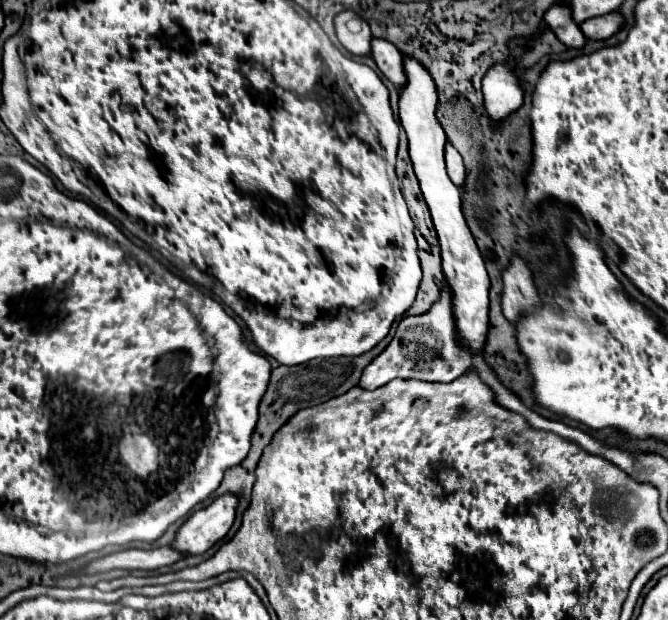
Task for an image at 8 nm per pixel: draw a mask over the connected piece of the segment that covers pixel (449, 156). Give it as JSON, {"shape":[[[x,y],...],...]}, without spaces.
{"shape":[[[446,144],[446,170],[448,170],[448,176],[454,180],[454,182],[462,182],[464,178],[464,162],[462,162],[462,156],[456,152],[456,148],[452,144]]]}

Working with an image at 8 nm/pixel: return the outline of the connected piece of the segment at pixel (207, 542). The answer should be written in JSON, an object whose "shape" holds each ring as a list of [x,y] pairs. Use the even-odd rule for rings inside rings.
{"shape":[[[234,494],[218,496],[208,508],[198,510],[180,530],[172,548],[188,554],[202,554],[220,538],[224,538],[234,524],[238,498]]]}

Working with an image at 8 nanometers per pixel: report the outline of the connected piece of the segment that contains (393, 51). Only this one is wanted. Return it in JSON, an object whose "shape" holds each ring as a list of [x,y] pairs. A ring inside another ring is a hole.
{"shape":[[[374,38],[372,40],[372,58],[378,64],[380,72],[400,90],[406,84],[406,72],[404,72],[404,58],[396,46],[392,46],[388,40]]]}

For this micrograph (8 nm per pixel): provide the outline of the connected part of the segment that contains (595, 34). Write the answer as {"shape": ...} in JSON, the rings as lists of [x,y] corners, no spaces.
{"shape":[[[614,10],[614,12],[608,12],[604,16],[598,16],[598,18],[592,18],[592,20],[586,20],[582,24],[582,30],[586,34],[586,38],[594,38],[594,40],[606,40],[610,36],[614,36],[622,26],[624,26],[624,16],[620,14],[620,10]]]}

